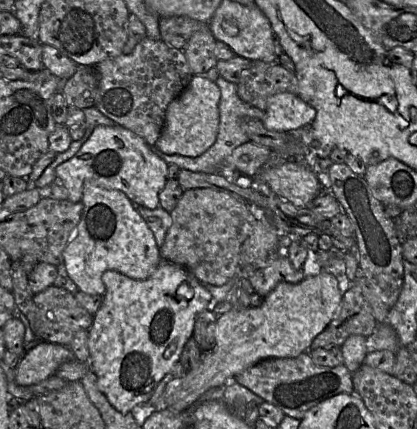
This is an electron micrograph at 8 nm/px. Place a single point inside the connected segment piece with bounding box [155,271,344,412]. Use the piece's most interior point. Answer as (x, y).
(292, 315)

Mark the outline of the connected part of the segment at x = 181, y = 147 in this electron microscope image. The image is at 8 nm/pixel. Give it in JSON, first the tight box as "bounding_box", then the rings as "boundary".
{"bounding_box":[155,75,220,157],"boundary":[[[193,75],[187,87],[169,104],[165,123],[155,147],[168,155],[196,157],[203,154],[217,138],[220,96],[220,89],[215,82]]]}

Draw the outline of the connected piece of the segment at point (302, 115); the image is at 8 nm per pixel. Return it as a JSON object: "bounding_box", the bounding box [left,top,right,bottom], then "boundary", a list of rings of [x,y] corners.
{"bounding_box":[262,92,315,133],"boundary":[[[282,92],[269,98],[262,123],[271,131],[296,133],[315,116],[314,107],[299,96]]]}

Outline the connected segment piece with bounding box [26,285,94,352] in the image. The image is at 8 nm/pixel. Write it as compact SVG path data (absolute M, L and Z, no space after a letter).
M48 287L34 295L38 310L35 324L36 339L26 348L26 352L40 341L57 343L69 347L74 335L80 330L89 330L94 316L84 309L68 290Z

